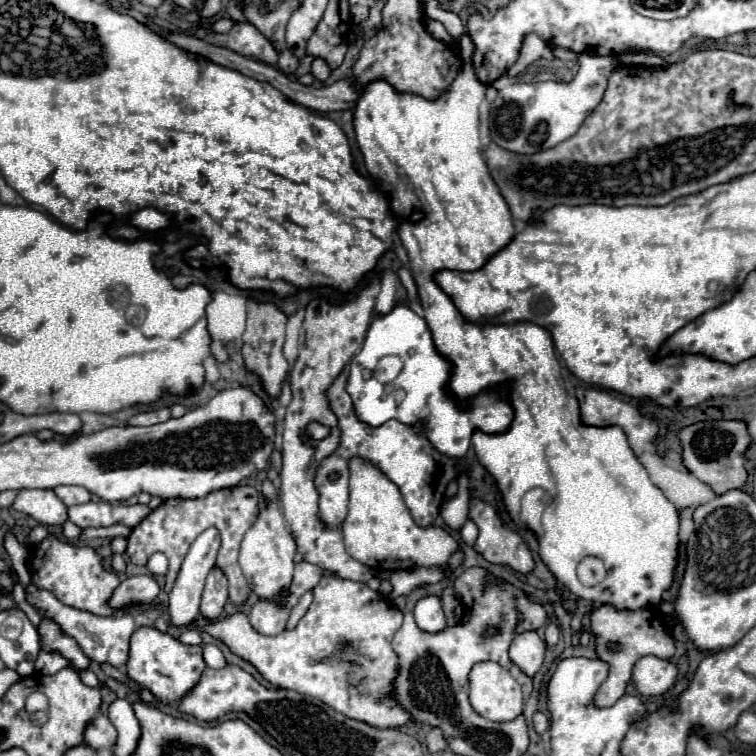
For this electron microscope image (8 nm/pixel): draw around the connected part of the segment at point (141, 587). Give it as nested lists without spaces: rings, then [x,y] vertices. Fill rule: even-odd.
[[[149,574],[131,576],[131,578],[125,578],[121,582],[117,592],[113,592],[109,604],[113,604],[115,608],[135,604],[135,602],[149,604],[149,602],[153,602],[157,598],[159,592],[161,592],[161,586],[153,576],[149,576]]]

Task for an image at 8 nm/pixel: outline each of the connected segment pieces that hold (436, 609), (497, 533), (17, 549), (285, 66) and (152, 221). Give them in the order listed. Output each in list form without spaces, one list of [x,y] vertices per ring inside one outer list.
[[[427,596],[423,600],[417,602],[415,610],[415,622],[423,632],[429,634],[437,634],[441,630],[447,628],[445,616],[443,616],[443,608],[441,608],[441,600],[437,596]]]
[[[481,498],[469,500],[469,520],[479,528],[477,542],[473,550],[481,554],[491,564],[511,566],[515,572],[529,574],[535,568],[533,556],[521,536],[513,530],[507,530],[491,504]]]
[[[11,532],[5,534],[3,538],[3,546],[9,554],[9,560],[11,560],[11,566],[19,578],[19,582],[23,586],[27,586],[31,582],[31,574],[29,574],[29,568],[27,568],[27,546],[23,542],[19,542]]]
[[[287,48],[287,56],[279,56],[279,70],[281,72],[285,72],[285,74],[293,74],[295,72],[295,68],[299,66],[299,60],[297,60],[297,56],[293,56],[293,52],[289,52],[289,48]]]
[[[143,208],[129,218],[129,224],[141,228],[141,232],[157,232],[171,224],[171,216],[165,216],[155,208]]]

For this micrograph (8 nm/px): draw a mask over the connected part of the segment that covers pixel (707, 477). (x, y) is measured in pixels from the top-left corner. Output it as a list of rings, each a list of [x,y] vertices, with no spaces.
[[[705,420],[685,426],[679,432],[679,442],[683,448],[683,466],[705,482],[715,494],[725,494],[747,482],[749,474],[745,470],[745,452],[751,444],[751,436],[745,420]]]

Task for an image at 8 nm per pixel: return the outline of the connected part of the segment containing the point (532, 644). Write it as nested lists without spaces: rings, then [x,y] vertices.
[[[521,632],[511,642],[509,658],[525,676],[533,678],[543,664],[545,648],[547,648],[547,644],[537,632]]]

